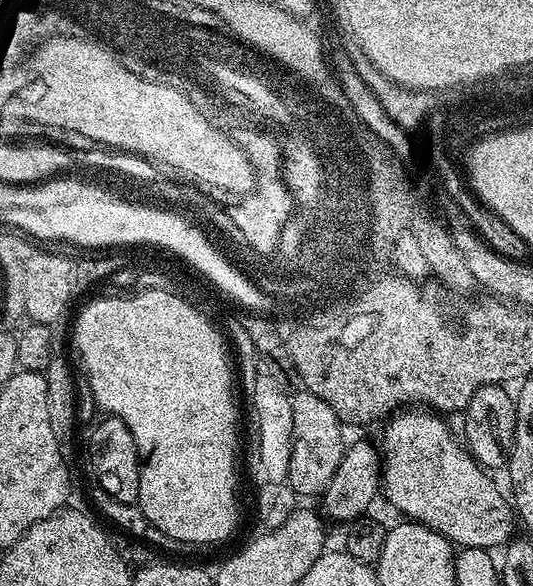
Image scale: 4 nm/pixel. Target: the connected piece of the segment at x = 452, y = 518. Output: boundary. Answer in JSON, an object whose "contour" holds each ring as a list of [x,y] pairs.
{"contour":[[[399,410],[385,421],[384,427],[386,429],[382,432],[382,444],[380,443],[380,455],[382,457],[382,482],[380,485],[384,496],[390,499],[390,504],[398,512],[403,512],[405,519],[410,522],[417,522],[428,526],[432,530],[436,530],[443,536],[445,540],[450,541],[451,544],[457,546],[459,549],[464,548],[485,548],[487,550],[501,549],[503,546],[510,543],[512,537],[515,535],[514,524],[516,528],[516,512],[512,507],[511,501],[502,497],[502,492],[496,485],[490,481],[491,473],[486,468],[482,467],[472,457],[471,453],[467,451],[461,443],[459,445],[454,441],[454,436],[450,433],[450,428],[445,424],[443,417],[433,410]]]}

